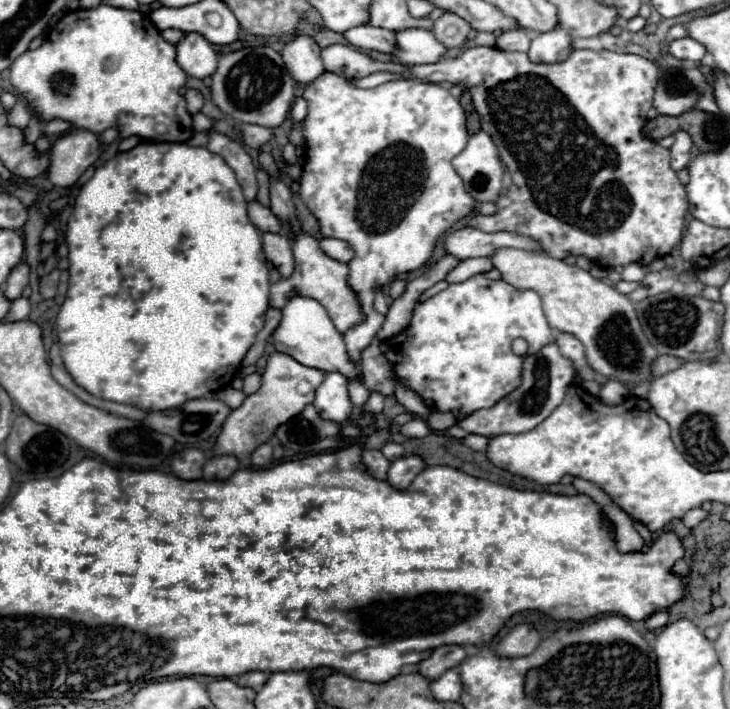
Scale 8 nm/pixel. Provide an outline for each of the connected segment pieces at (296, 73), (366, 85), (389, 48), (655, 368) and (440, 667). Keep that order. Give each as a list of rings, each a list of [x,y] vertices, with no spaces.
[[[296,35],[282,49],[282,59],[286,69],[298,83],[312,83],[318,75],[324,73],[324,65],[320,59],[318,43],[308,35]]]
[[[372,73],[372,75],[360,77],[360,79],[348,79],[348,83],[362,87],[362,89],[370,89],[370,87],[380,85],[380,83],[386,83],[386,81],[392,81],[392,79],[402,79],[402,77],[404,75],[394,75],[394,73]]]
[[[370,23],[344,31],[344,37],[350,45],[354,45],[358,49],[368,49],[368,51],[374,49],[374,51],[382,51],[382,53],[392,53],[394,45],[396,45],[392,31],[382,29],[382,27],[372,27]]]
[[[660,355],[652,361],[652,377],[658,377],[658,375],[664,375],[672,369],[676,369],[678,365],[682,365],[684,361],[682,359],[676,359],[672,355]]]
[[[442,645],[438,649],[432,651],[432,655],[428,659],[424,659],[418,667],[420,673],[428,679],[438,679],[444,671],[458,667],[464,659],[466,659],[466,651],[460,645]]]

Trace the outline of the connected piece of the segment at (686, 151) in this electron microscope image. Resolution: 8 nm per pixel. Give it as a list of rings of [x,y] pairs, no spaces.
[[[676,133],[674,135],[676,141],[670,147],[670,155],[672,155],[672,169],[680,171],[682,167],[686,167],[690,163],[690,149],[692,149],[692,139],[688,133]]]

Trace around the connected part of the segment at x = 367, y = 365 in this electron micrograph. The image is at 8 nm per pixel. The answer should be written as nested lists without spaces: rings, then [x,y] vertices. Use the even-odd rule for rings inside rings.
[[[374,339],[372,345],[362,353],[362,361],[360,361],[360,371],[362,371],[362,379],[364,385],[372,391],[382,393],[384,397],[394,395],[396,389],[396,379],[392,377],[392,367],[386,361],[386,357],[380,353],[380,341]]]

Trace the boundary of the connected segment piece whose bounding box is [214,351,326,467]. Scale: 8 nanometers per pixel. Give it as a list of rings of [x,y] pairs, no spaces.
[[[276,351],[268,355],[260,389],[254,395],[246,397],[244,403],[228,415],[222,425],[222,433],[216,441],[214,455],[236,455],[244,467],[250,467],[250,453],[258,445],[270,441],[278,425],[296,417],[306,405],[314,401],[314,391],[324,381],[324,375],[324,371],[306,367],[286,353]]]

